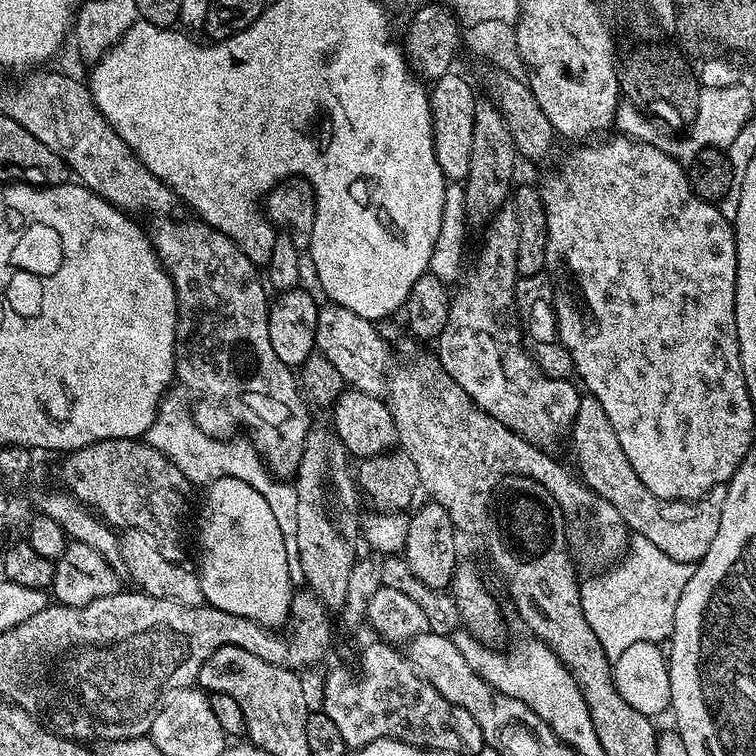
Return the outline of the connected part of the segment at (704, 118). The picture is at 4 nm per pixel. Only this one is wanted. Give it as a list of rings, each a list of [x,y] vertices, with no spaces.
[[[737,84],[730,87],[703,87],[699,96],[699,110],[696,117],[689,125],[688,135],[680,138],[668,136],[663,138],[664,130],[660,126],[652,126],[651,120],[636,107],[635,103],[624,100],[616,107],[613,120],[615,129],[621,135],[627,135],[632,139],[640,140],[646,144],[653,144],[662,149],[669,156],[679,159],[681,163],[687,164],[693,160],[704,148],[727,149],[734,142],[736,136],[744,126],[751,121],[754,106],[750,102],[750,94],[747,85]]]

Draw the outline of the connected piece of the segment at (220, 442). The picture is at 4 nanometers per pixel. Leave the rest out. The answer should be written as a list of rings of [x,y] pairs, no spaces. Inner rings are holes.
[[[169,390],[160,399],[160,405],[156,411],[154,422],[146,433],[146,443],[154,450],[166,454],[182,474],[194,486],[207,486],[213,484],[218,478],[242,478],[242,482],[250,482],[262,498],[270,505],[270,511],[274,519],[278,521],[278,527],[282,530],[282,538],[286,542],[286,562],[288,573],[293,585],[304,584],[302,566],[298,558],[298,494],[291,483],[272,475],[268,465],[264,463],[260,453],[252,441],[247,438],[217,438],[208,436],[196,424],[193,405],[190,397],[183,390]]]

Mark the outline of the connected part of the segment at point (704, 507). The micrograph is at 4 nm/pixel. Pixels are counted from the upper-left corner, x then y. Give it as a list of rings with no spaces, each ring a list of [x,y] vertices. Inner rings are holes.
[[[591,394],[581,395],[576,421],[572,424],[571,440],[572,456],[580,467],[579,479],[588,485],[590,491],[606,498],[606,502],[622,514],[633,533],[648,538],[659,550],[678,562],[700,563],[706,550],[714,546],[714,537],[718,535],[718,522],[722,522],[722,506],[728,493],[727,484],[714,486],[699,500],[659,500],[646,490],[646,486],[642,486],[642,478],[634,474],[634,466],[630,466],[630,458],[626,458],[622,450],[618,434],[614,434],[614,426],[610,426],[606,410],[602,410],[602,402]]]

